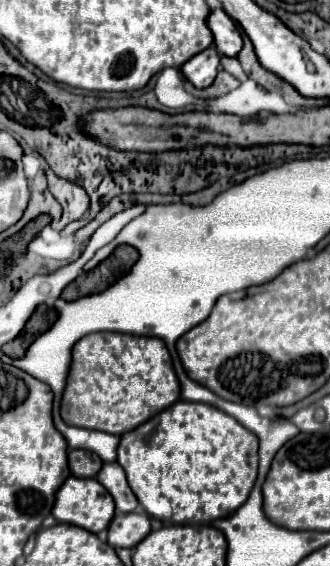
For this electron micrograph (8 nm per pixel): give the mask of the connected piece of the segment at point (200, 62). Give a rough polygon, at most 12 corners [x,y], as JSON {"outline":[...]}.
{"outline":[[214,46],[198,52],[180,70],[196,88],[214,82],[220,56]]}

